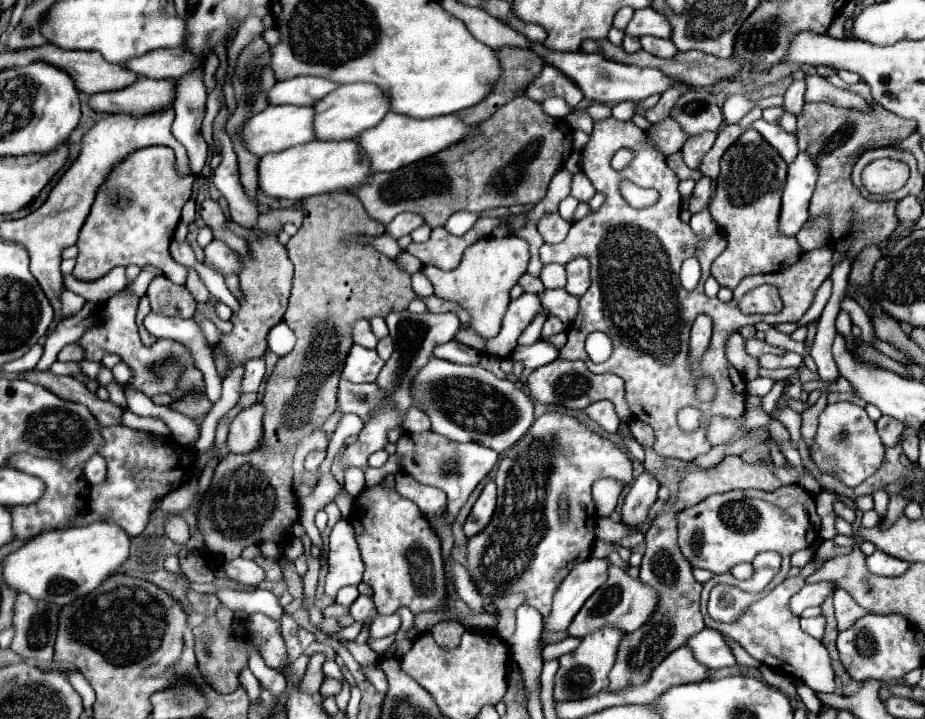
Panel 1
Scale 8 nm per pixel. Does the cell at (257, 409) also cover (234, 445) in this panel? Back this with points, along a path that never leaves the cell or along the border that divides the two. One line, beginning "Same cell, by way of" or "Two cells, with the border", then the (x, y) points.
Same cell, by way of (241, 444)

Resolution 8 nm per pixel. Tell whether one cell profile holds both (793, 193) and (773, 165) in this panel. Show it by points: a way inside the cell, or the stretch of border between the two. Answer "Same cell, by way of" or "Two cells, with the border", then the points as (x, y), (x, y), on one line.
Two cells, with the border (788, 164), (788, 175), (782, 190), (779, 229), (783, 235), (796, 236)

